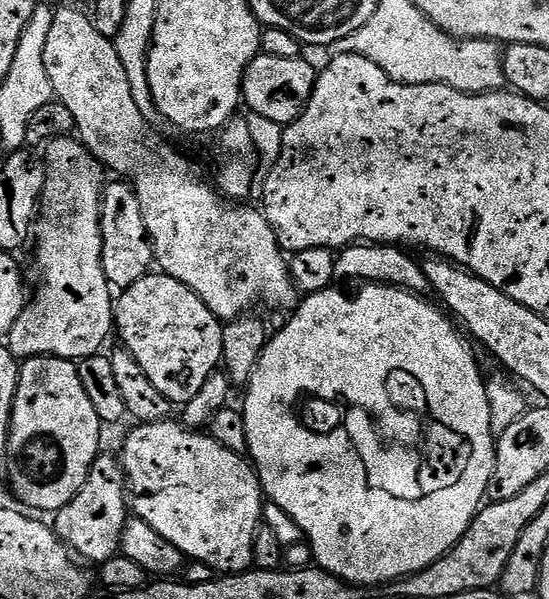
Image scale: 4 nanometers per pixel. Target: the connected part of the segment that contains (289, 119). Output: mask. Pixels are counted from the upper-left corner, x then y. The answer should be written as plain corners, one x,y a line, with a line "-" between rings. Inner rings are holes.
259,55
250,63
241,80
241,96
249,113
263,115
263,119
271,119
271,123
279,123
283,127
299,119
299,115
307,107
317,82
318,70
312,69
305,62
304,56
295,59
279,59

